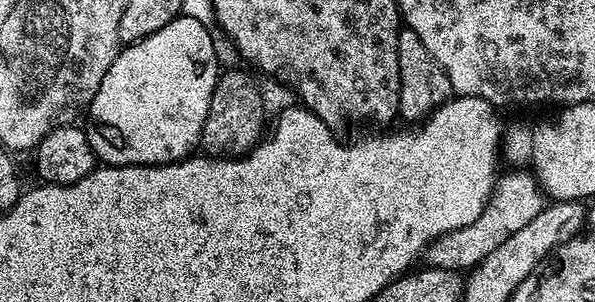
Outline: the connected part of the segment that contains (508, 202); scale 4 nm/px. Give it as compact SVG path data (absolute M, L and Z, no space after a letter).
M530 171L503 172L500 180L494 186L494 194L488 199L484 211L480 211L480 219L468 223L468 227L460 227L451 233L445 233L442 237L430 242L424 254L427 266L435 269L456 269L469 271L479 265L500 243L505 243L511 235L516 235L520 227L532 223L536 215L540 215L544 204L544 194L537 176Z

